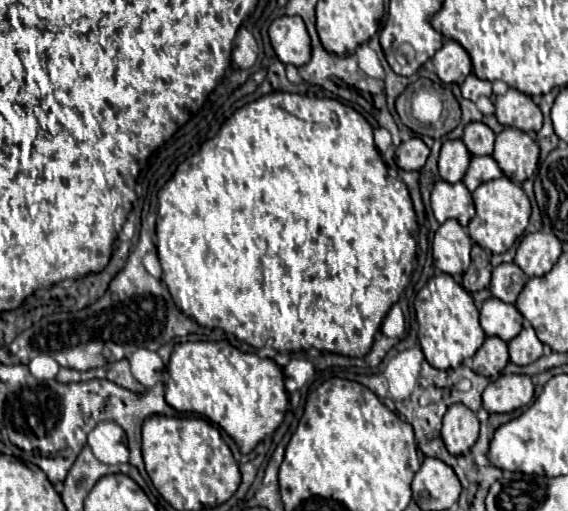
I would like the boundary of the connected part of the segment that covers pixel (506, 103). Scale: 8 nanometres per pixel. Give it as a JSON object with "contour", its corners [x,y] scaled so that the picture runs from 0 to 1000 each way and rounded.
{"contour":[[[896,172],[871,192],[871,227],[886,247],[917,250],[921,258],[949,258],[956,223],[935,188]]]}

